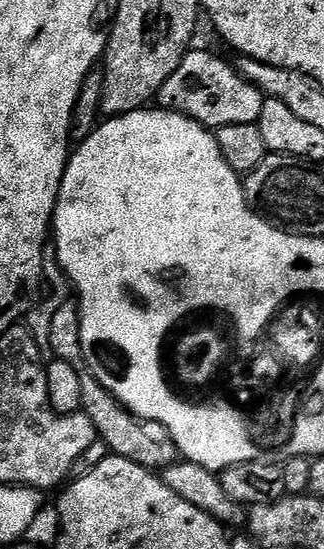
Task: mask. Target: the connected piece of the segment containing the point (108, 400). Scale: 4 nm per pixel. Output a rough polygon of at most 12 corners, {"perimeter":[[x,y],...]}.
{"perimeter":[[78,301],[51,318],[48,351],[79,374],[81,411],[112,455],[150,470],[179,459],[86,367]]}

